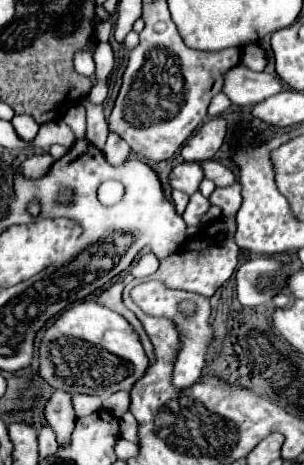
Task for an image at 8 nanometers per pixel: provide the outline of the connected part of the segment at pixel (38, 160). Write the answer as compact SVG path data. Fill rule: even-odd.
M40 153L40 155L32 155L24 161L24 165L20 165L20 173L24 173L26 177L32 177L32 179L40 179L48 173L50 165L54 163L52 155L50 153Z

